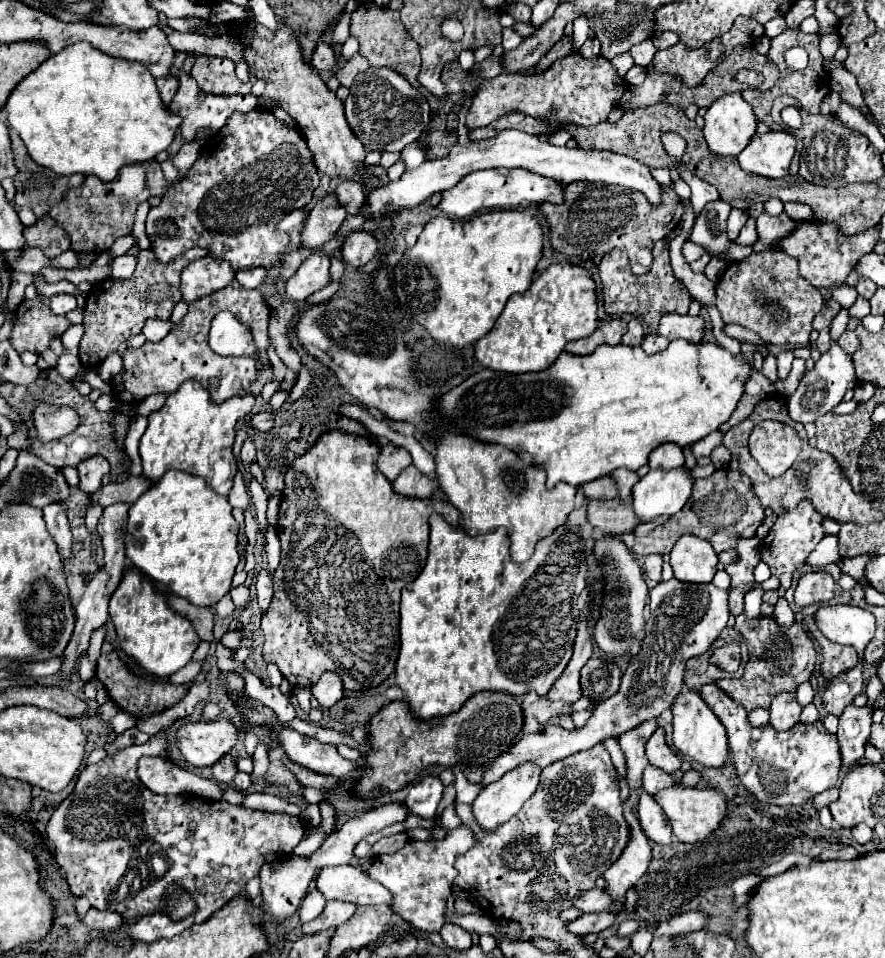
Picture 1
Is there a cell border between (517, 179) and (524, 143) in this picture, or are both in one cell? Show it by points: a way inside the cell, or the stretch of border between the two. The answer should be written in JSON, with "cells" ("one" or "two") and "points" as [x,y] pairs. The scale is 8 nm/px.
{"cells":"two","points":[[463,178],[472,172],[486,171],[487,169],[525,168],[527,171],[556,180],[556,182],[564,186]]}

